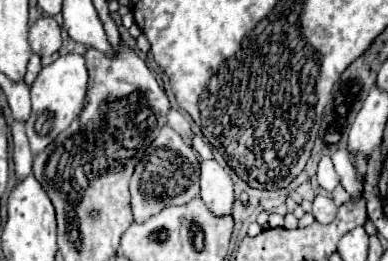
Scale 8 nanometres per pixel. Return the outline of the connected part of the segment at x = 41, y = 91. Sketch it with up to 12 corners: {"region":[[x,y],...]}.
{"region":[[61,55],[31,85],[27,137],[43,151],[79,115],[83,55]]}

